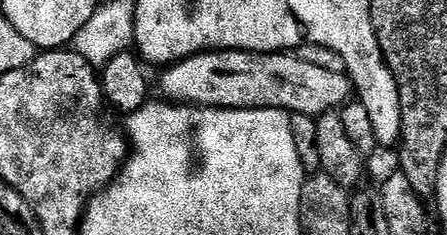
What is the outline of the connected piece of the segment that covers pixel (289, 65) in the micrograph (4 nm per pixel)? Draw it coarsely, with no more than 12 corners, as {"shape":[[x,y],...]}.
{"shape":[[294,53],[194,54],[164,99],[322,116],[353,98],[346,73]]}

